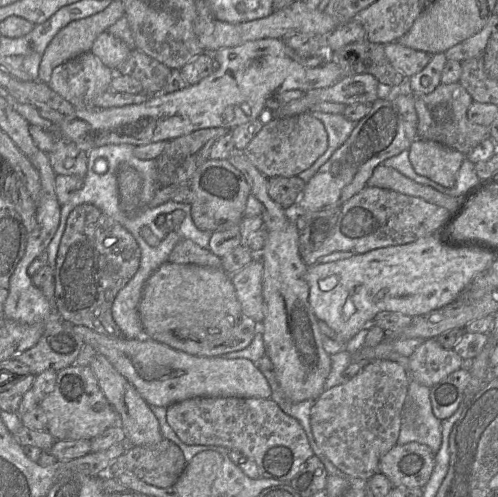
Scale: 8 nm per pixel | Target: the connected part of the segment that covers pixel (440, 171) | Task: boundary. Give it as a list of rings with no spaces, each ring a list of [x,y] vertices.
[[[416,138],[408,149],[408,158],[418,175],[449,188],[454,186],[465,156],[440,143]]]

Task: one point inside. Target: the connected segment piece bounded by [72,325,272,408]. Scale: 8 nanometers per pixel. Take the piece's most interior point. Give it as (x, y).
(162, 375)

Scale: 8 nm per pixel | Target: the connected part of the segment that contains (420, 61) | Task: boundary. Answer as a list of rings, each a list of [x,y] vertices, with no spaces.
[[[397,41],[384,44],[383,48],[389,63],[404,78],[420,72],[432,56],[427,52],[405,47]]]

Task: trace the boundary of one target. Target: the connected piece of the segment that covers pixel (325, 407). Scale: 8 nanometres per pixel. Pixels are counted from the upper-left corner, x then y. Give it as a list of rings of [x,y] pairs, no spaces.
[[[375,360],[352,379],[325,389],[311,409],[311,428],[317,445],[329,461],[352,477],[368,480],[379,471],[380,459],[397,444],[409,386],[409,373],[396,361]]]

